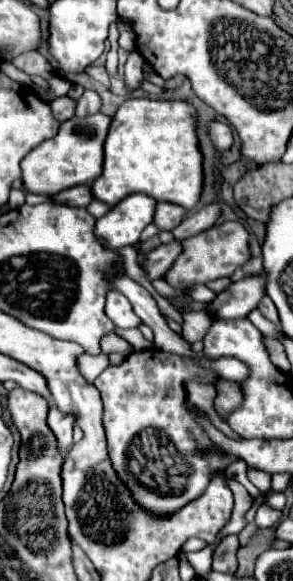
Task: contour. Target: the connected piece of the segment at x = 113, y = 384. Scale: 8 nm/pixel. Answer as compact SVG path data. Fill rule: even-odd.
M151 348L151 350L143 350L143 352L133 352L133 354L127 356L119 366L109 366L107 370L103 370L103 374L95 380L95 388L101 392L101 400L103 400L103 426L105 426L105 432L107 432L111 464L113 464L113 468L115 468L115 472L117 472L117 476L121 478L121 482L125 482L125 486L127 486L129 492L133 494L133 500L135 500L145 512L149 512L149 514L153 514L153 516L157 516L157 518L167 518L169 514L175 514L177 510L181 510L181 506L185 506L185 504L197 500L197 498L205 492L205 488L207 488L207 484L209 484L209 480L211 480L211 472L223 470L223 468L227 468L227 466L235 460L235 456L219 456L219 454L213 454L213 452L211 452L211 440L209 440L209 436L203 432L203 428L201 428L201 426L193 420L193 416L189 414L189 410L187 410L185 382L191 380L191 378L193 378L193 380L201 380L201 382L213 382L213 380L215 380L215 374L213 374L213 372L205 372L203 368L199 368L199 366L197 366L195 362L191 362L189 358L181 358L181 356L167 354L167 352L161 352L161 350ZM139 432L143 432L143 456L139 454L137 460L135 460L135 456L133 456L133 438L139 436ZM133 460L135 460L135 464L139 466L139 470L137 470L135 474L129 472L129 468L133 466Z

